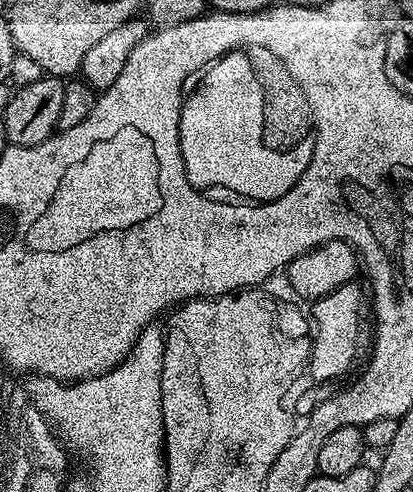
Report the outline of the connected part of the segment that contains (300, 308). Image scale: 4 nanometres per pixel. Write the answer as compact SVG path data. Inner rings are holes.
M325 238L323 241L316 241L314 245L309 245L307 249L300 250L300 253L293 254L292 257L283 261L280 265L275 266L272 272L265 274L261 281L248 281L241 285L234 285L230 289L223 289L217 293L198 293L195 295L194 301L198 303L203 299L211 301L215 299L218 301L219 297L223 297L227 300L228 295L230 297L244 297L244 293L260 293L260 297L268 297L268 301L276 301L276 305L284 305L284 309L292 309L292 313L300 313L300 321L304 321L304 329L308 329L308 333L304 333L304 337L308 337L308 367L307 373L309 378L314 376L314 357L316 357L316 345L318 345L318 339L320 339L320 319L318 319L318 305L324 303L325 298L330 299L330 293L333 292L332 289L318 293L318 295L304 295L302 287L294 283L294 277L292 277L292 269L300 269L300 265L312 265L312 259L314 259L314 265L322 266L324 258L332 254L335 259L338 259L340 265L336 267L341 267L344 259L349 259L356 255L355 248L353 246L347 245L344 241L334 241L330 242L329 239Z

